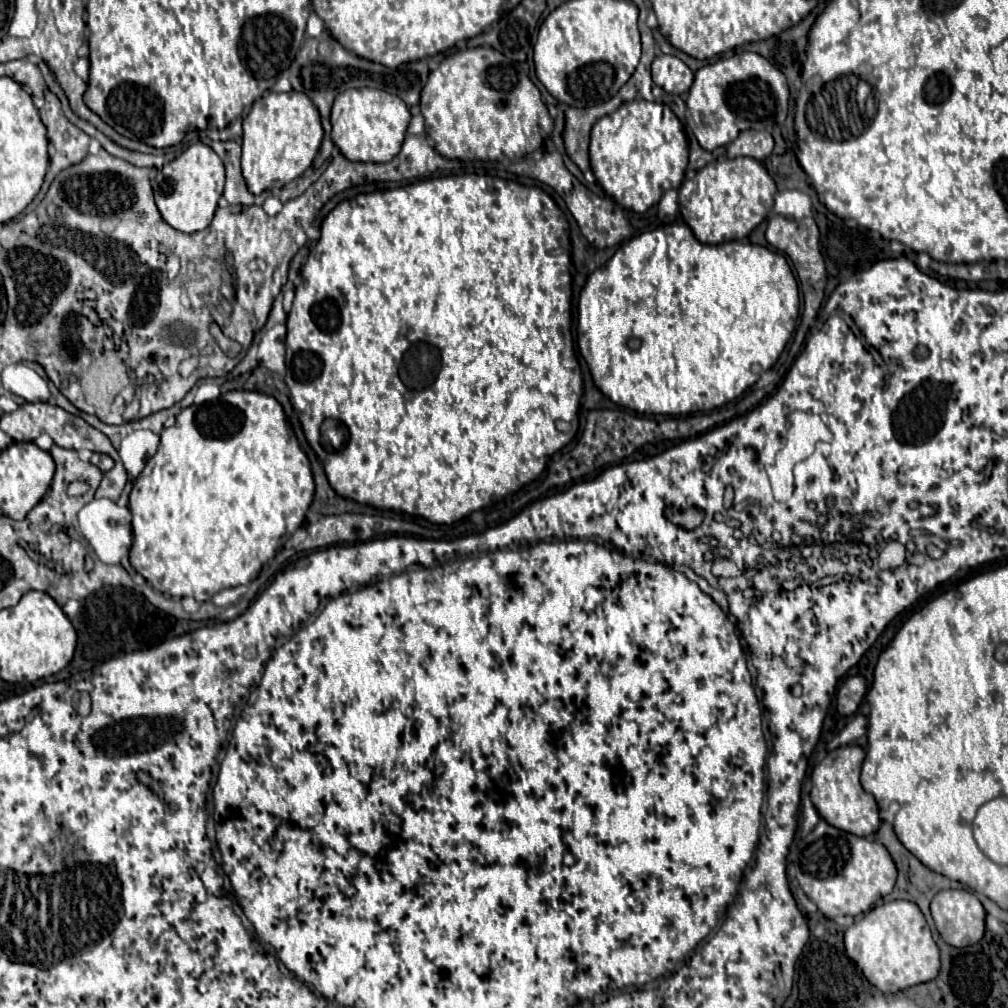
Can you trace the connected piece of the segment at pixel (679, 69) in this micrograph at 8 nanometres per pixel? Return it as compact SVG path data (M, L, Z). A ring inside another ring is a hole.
M661 54L653 60L651 74L653 74L653 82L669 94L687 92L691 88L691 80L693 80L691 68L685 62L681 62L679 58L667 56L667 54Z

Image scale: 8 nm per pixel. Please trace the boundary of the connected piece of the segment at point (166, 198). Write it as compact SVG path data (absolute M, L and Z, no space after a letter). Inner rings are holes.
M193 144L189 146L181 156L177 156L173 162L169 162L163 168L163 182L157 184L155 190L155 204L163 216L163 220L173 226L179 232L193 234L205 230L213 214L217 210L217 202L223 194L225 184L225 168L221 158L205 144Z

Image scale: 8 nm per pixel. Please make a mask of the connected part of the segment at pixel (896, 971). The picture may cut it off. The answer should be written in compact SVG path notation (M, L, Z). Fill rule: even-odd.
M893 900L875 906L845 932L847 956L857 964L865 978L881 992L903 990L929 982L939 972L939 948L919 906L911 900Z

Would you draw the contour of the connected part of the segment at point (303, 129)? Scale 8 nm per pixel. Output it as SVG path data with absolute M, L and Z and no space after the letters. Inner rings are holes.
M267 92L255 100L249 116L243 120L241 169L251 194L259 196L277 182L289 184L299 178L313 162L323 142L323 126L319 110L301 92L275 94Z

